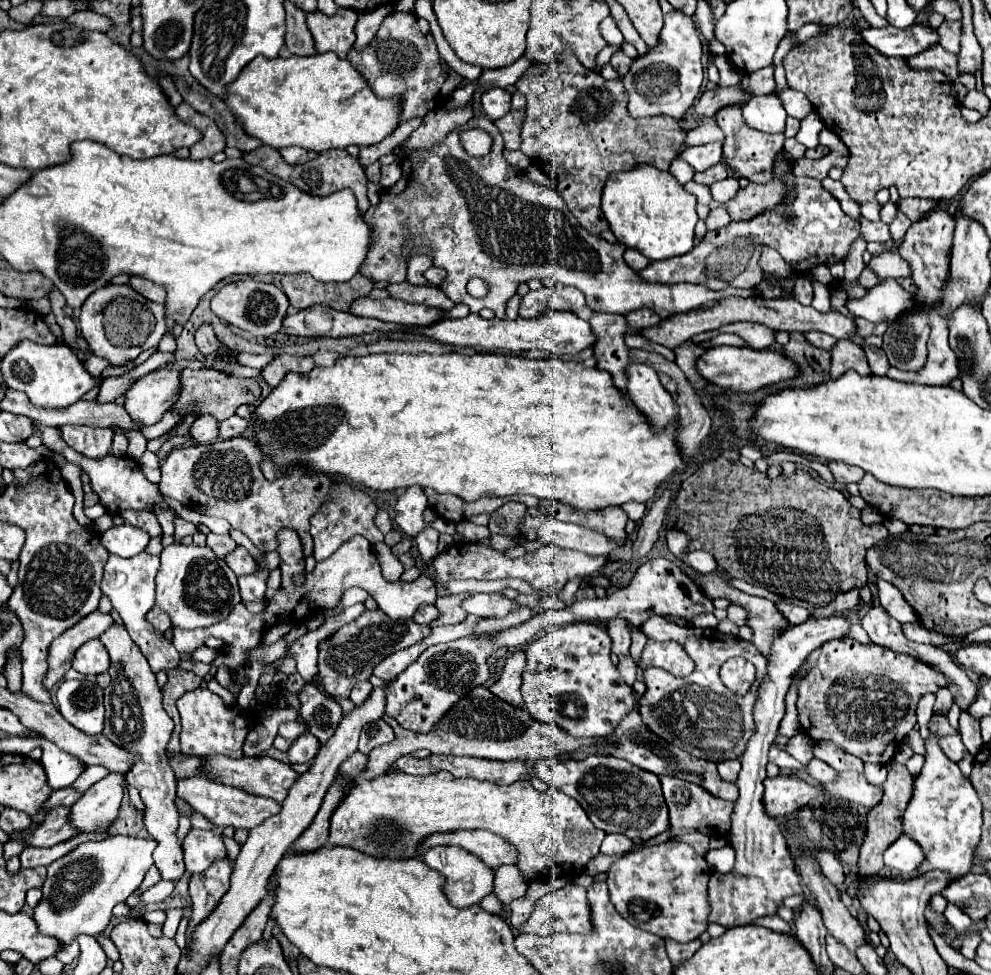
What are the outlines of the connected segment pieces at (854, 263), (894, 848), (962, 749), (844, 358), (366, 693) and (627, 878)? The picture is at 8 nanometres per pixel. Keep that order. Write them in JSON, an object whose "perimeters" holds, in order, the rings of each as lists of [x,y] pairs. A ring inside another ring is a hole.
{"perimeters":[[[[859,237],[853,245],[851,245],[851,249],[849,249],[849,255],[847,255],[847,259],[845,259],[845,279],[847,281],[855,281],[859,275],[861,275],[861,271],[865,269],[865,263],[863,263],[863,251],[867,249],[867,241],[863,239],[863,237]]],[[[901,835],[901,839],[897,839],[895,843],[891,843],[885,849],[883,859],[885,859],[885,867],[895,869],[901,875],[909,875],[915,871],[917,863],[921,863],[923,855],[921,855],[921,849],[917,847],[917,843],[909,841],[907,835]]],[[[959,735],[941,737],[941,749],[943,749],[945,755],[947,755],[951,761],[955,761],[955,763],[959,763],[959,761],[969,753],[967,747],[963,745],[963,741],[961,741]]],[[[843,339],[831,351],[831,377],[843,375],[845,369],[855,369],[859,371],[859,375],[871,375],[863,349]]],[[[361,681],[361,683],[357,683],[357,685],[353,687],[349,699],[359,707],[359,705],[363,705],[363,703],[371,697],[371,693],[373,693],[373,685],[371,685],[369,681]]],[[[667,841],[655,847],[643,847],[617,859],[609,867],[609,895],[615,909],[635,927],[671,937],[679,943],[697,939],[707,929],[707,883],[711,877],[707,861],[683,841]]]]}

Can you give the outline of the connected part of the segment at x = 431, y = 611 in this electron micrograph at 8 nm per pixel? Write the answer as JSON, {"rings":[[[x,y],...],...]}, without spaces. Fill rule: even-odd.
{"rings":[[[421,607],[421,611],[417,611],[413,621],[421,623],[421,625],[431,625],[437,617],[439,617],[439,609],[437,607]]]}

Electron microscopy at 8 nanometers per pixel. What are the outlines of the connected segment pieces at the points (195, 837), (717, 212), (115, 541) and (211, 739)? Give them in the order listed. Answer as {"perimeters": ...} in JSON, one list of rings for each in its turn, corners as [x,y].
{"perimeters":[[[[189,829],[183,839],[183,851],[185,867],[189,873],[201,873],[213,863],[213,859],[225,857],[225,845],[221,837],[213,831],[203,829]]],[[[719,205],[719,207],[715,207],[715,209],[711,209],[711,213],[709,213],[709,217],[707,217],[707,229],[709,231],[713,231],[713,229],[719,229],[719,227],[725,227],[725,225],[729,225],[733,219],[731,219],[731,215],[729,215],[729,211],[727,211],[727,207],[723,207],[723,205]]],[[[119,525],[101,535],[101,545],[119,557],[133,557],[141,551],[145,551],[149,543],[149,533],[135,529],[131,525]]],[[[195,689],[179,697],[177,709],[181,713],[181,751],[185,755],[229,755],[243,757],[243,741],[251,729],[251,719],[239,705],[227,707],[219,695],[209,689]]]]}

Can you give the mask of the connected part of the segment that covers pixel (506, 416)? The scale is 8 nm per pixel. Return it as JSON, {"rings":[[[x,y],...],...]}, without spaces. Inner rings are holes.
{"rings":[[[381,353],[381,355],[361,355],[361,357],[341,357],[331,367],[313,367],[309,373],[287,373],[283,381],[255,407],[255,443],[263,453],[261,471],[265,479],[275,481],[291,473],[295,467],[307,471],[307,475],[325,473],[341,475],[351,483],[361,483],[375,491],[395,491],[411,485],[431,487],[437,493],[451,493],[465,501],[479,501],[483,497],[509,497],[509,495],[535,495],[539,499],[551,499],[575,509],[603,509],[609,505],[623,505],[629,501],[647,503],[655,497],[657,485],[665,483],[673,473],[683,471],[685,463],[675,445],[675,425],[667,427],[665,433],[655,433],[649,429],[645,417],[639,409],[625,399],[625,395],[613,385],[613,379],[607,371],[597,367],[585,369],[575,361],[561,361],[559,357],[549,359],[525,359],[517,355],[499,355],[499,353]]]}

